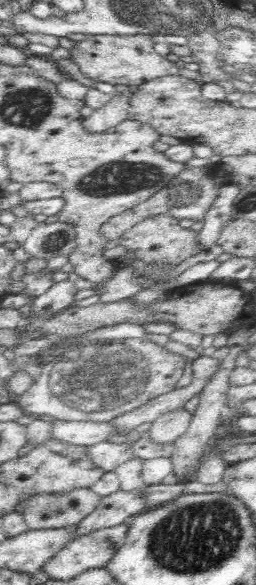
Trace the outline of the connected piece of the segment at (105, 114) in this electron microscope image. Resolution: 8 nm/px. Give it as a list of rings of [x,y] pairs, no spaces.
[[[118,88],[103,107],[93,110],[91,115],[82,119],[85,131],[103,133],[103,131],[107,131],[107,129],[127,120],[131,96],[132,94],[128,92],[127,88]]]

